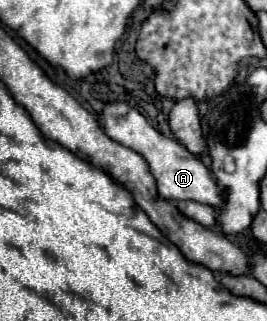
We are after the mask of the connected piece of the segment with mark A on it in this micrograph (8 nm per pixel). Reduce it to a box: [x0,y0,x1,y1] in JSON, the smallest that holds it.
[100,102,224,208]

